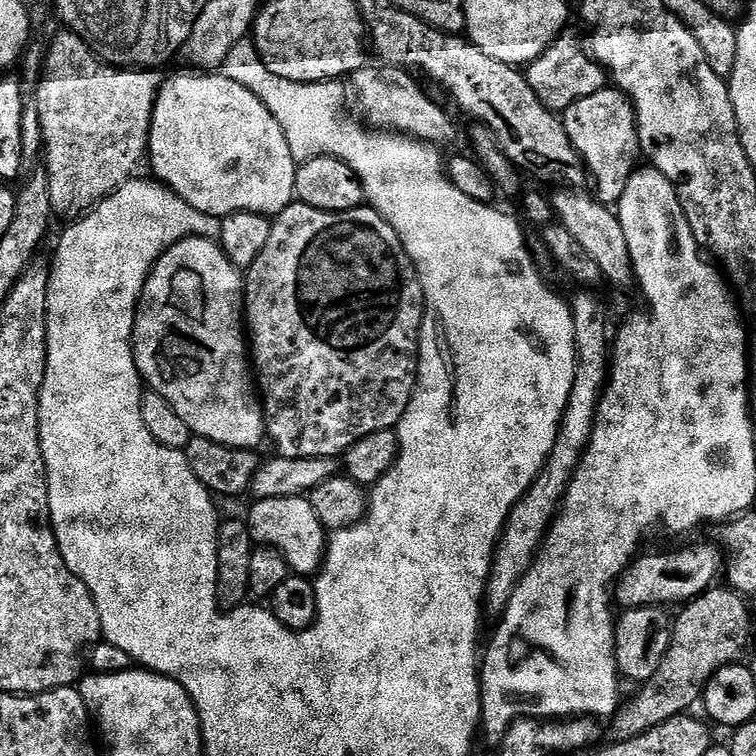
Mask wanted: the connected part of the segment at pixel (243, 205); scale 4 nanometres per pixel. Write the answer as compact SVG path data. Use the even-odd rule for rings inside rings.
M188 70L192 72L180 72L177 76L165 79L161 83L160 91L156 93L156 104L152 108L152 125L148 135L148 151L146 153L147 163L152 163L151 175L159 183L171 188L178 193L183 200L190 202L194 210L202 210L211 216L226 217L232 212L261 212L263 216L275 217L283 208L293 203L296 191L294 190L294 178L298 167L296 159L290 154L290 145L286 142L286 134L282 134L282 126L274 122L274 114L266 110L266 106L250 92L246 86L238 86L230 78L226 78L216 70Z

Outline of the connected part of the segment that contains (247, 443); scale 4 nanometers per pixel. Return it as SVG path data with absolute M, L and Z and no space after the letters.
M187 236L185 240L179 240L177 244L170 246L160 255L158 262L148 275L148 281L144 284L140 303L136 305L136 325L132 331L132 353L136 355L136 365L143 383L151 391L162 394L162 398L166 398L166 402L170 402L170 406L174 406L174 410L178 410L178 415L186 421L186 426L190 426L193 434L205 436L214 442L225 444L228 448L256 450L259 449L260 443L265 443L266 429L262 401L254 391L254 372L250 367L250 344L246 339L246 317L243 310L244 281L245 277L242 275L241 269L233 266L230 258L226 258L223 248L216 240L207 240L205 236Z

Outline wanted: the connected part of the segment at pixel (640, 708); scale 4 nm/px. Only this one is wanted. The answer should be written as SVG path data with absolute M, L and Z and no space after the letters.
M713 586L691 601L685 607L688 609L680 617L675 617L672 625L674 643L666 650L666 658L662 658L662 666L658 666L658 674L654 674L654 678L643 681L637 687L640 689L637 690L636 696L630 697L629 700L627 697L617 707L610 720L612 725L608 728L607 739L612 742L629 740L670 718L695 709L692 707L695 704L697 707L701 703L704 688L710 682L712 675L722 670L722 666L730 666L745 659L744 651L752 644L752 612L748 607L750 607L749 601L727 586Z

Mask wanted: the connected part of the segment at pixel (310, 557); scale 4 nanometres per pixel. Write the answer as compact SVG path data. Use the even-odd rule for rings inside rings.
M308 496L257 500L246 515L246 523L257 545L280 551L289 569L297 576L315 577L324 562L326 529Z

